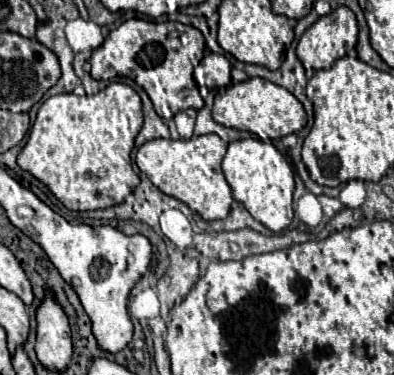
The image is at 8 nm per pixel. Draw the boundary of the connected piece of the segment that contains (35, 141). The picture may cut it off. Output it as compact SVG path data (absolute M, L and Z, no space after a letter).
M112 82L94 96L50 96L38 110L18 166L44 182L68 210L118 206L140 182L130 158L140 128L142 102L136 90L126 84Z

